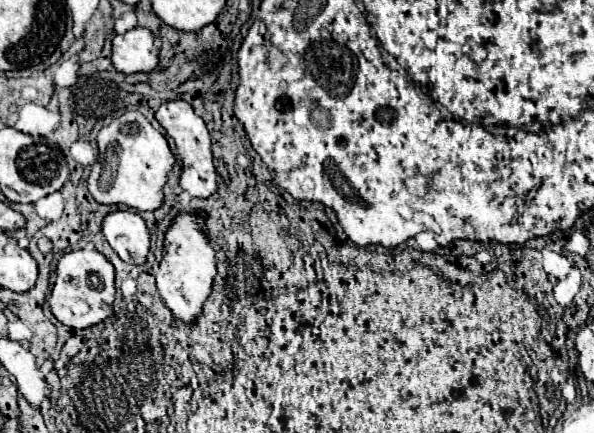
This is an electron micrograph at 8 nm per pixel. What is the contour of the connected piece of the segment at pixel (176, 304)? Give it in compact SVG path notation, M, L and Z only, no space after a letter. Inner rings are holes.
M180 213L170 225L164 241L164 255L160 261L160 271L156 275L156 287L164 305L178 317L184 325L194 327L202 313L202 305L212 293L212 281L216 277L214 249L202 231L204 219L190 213Z

